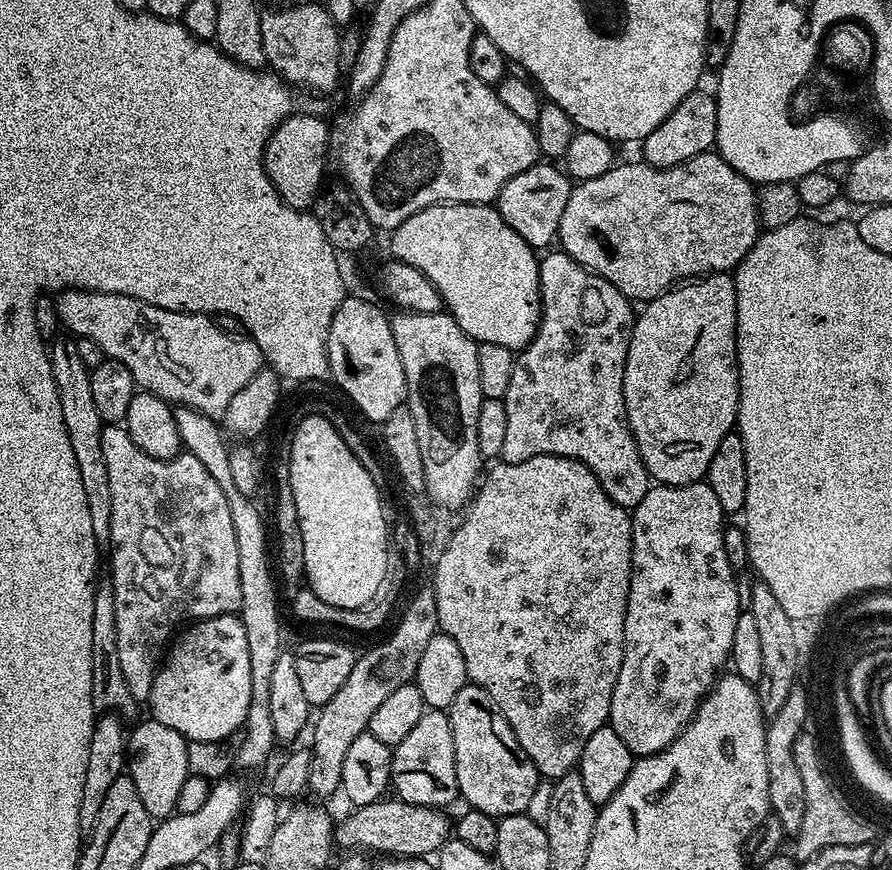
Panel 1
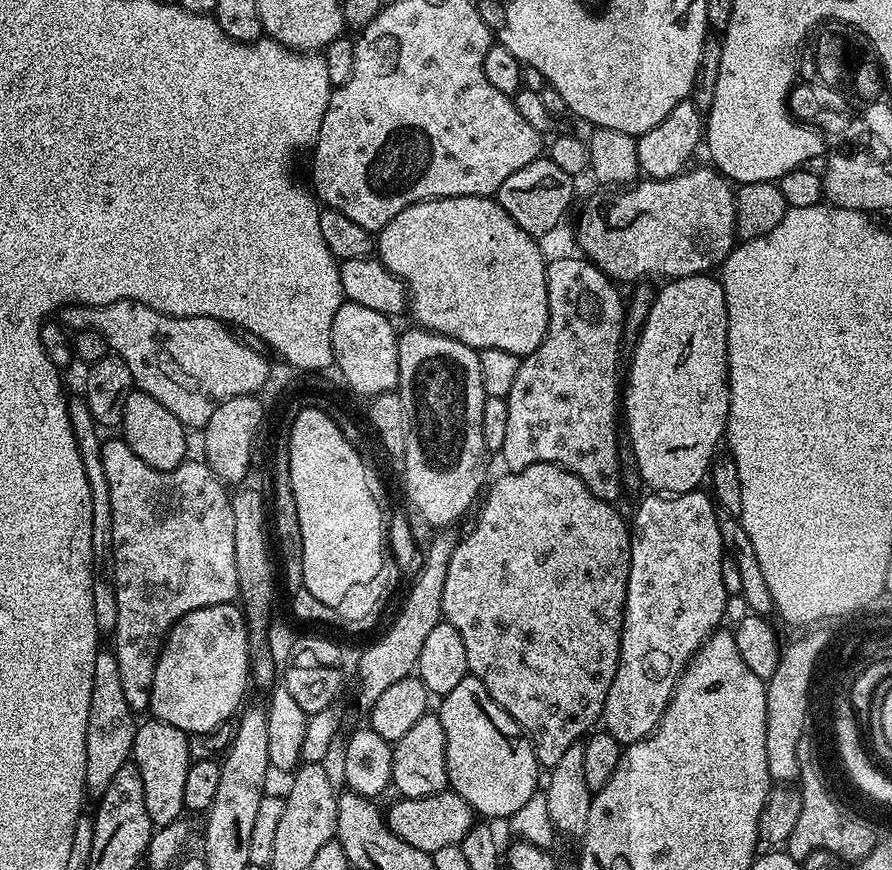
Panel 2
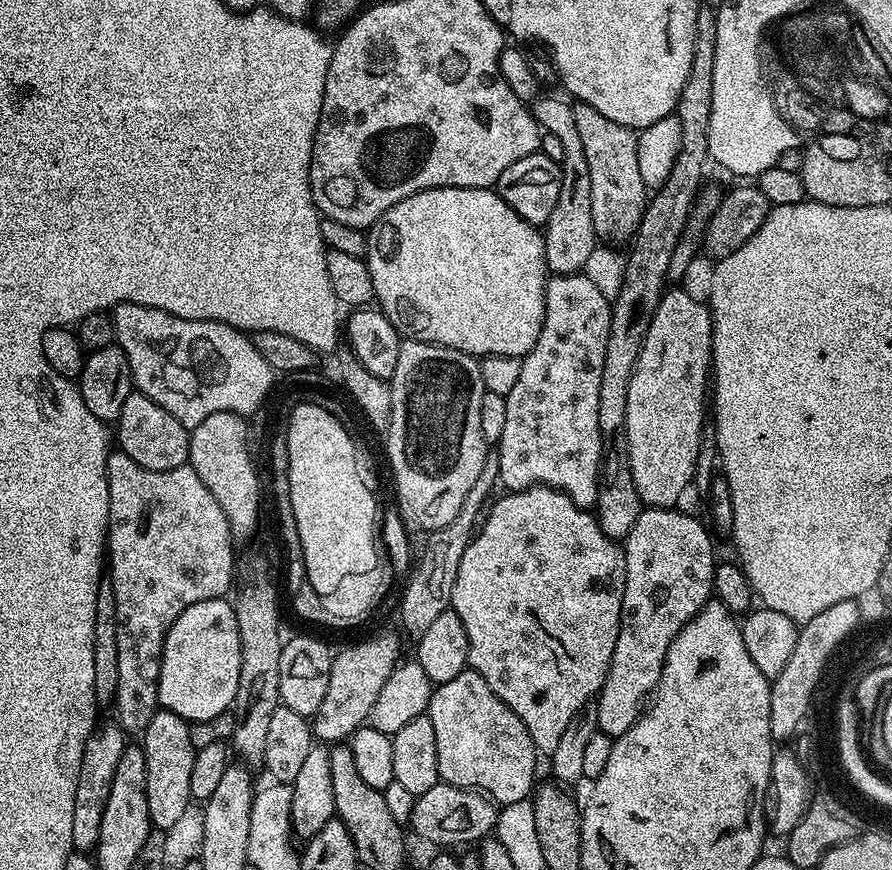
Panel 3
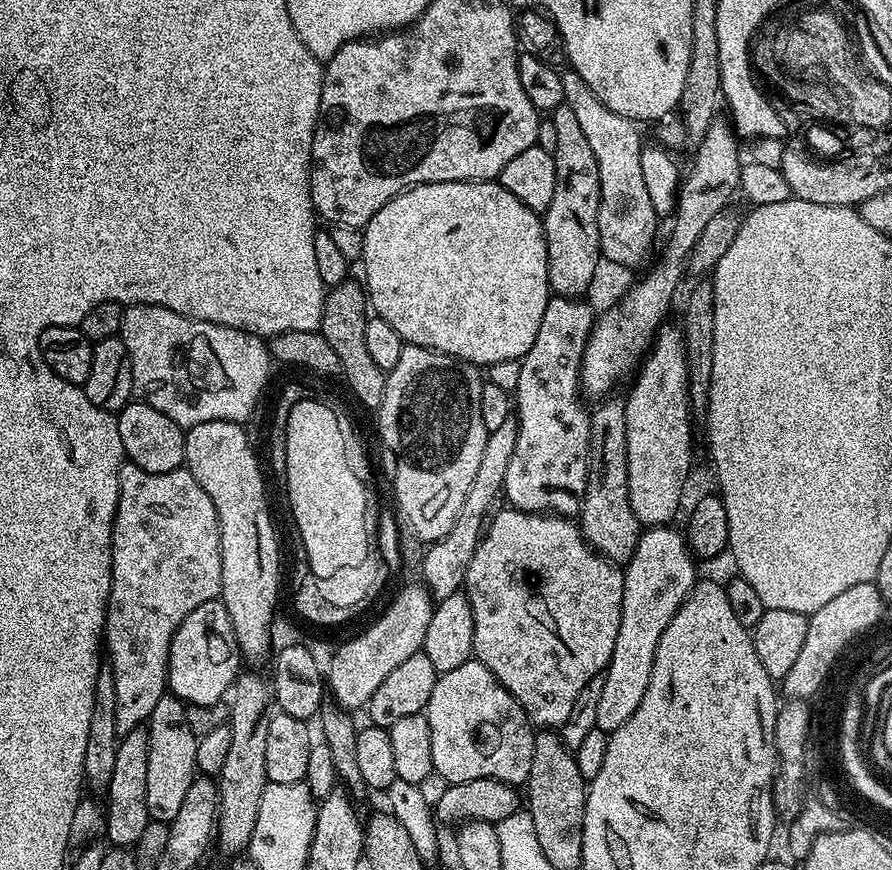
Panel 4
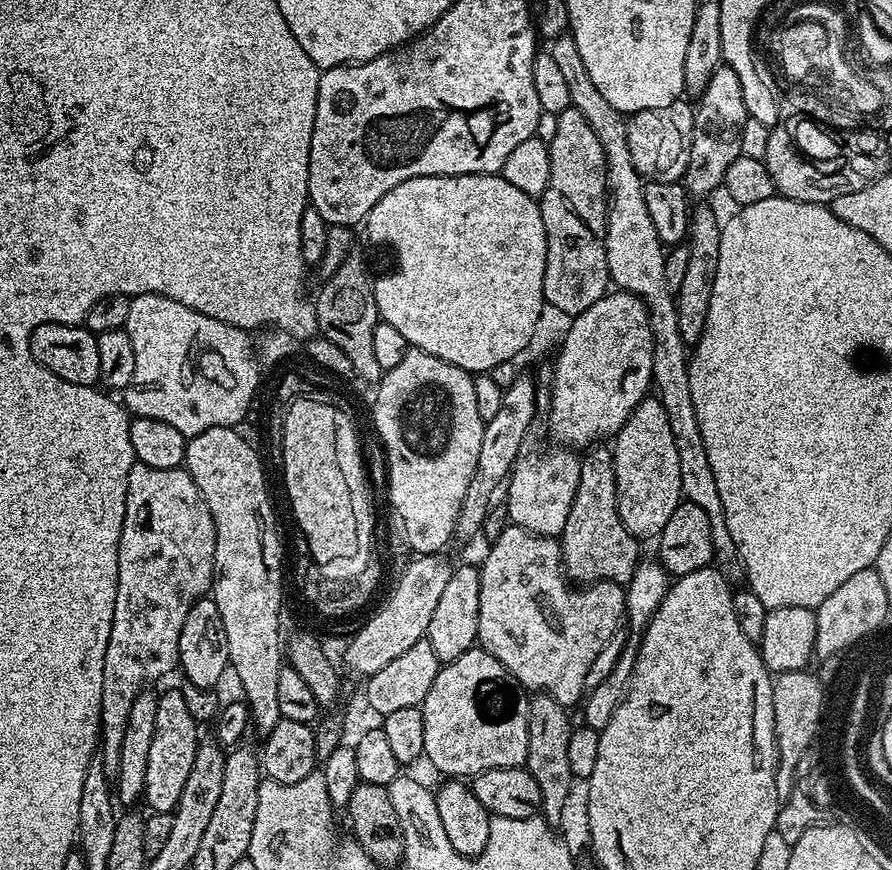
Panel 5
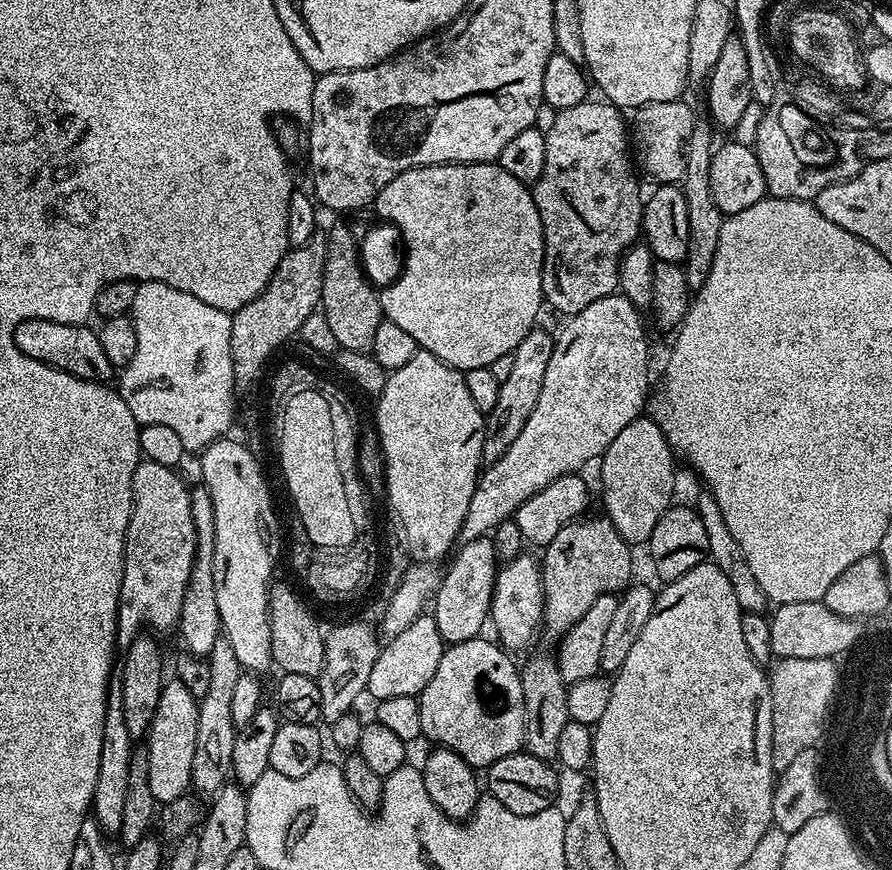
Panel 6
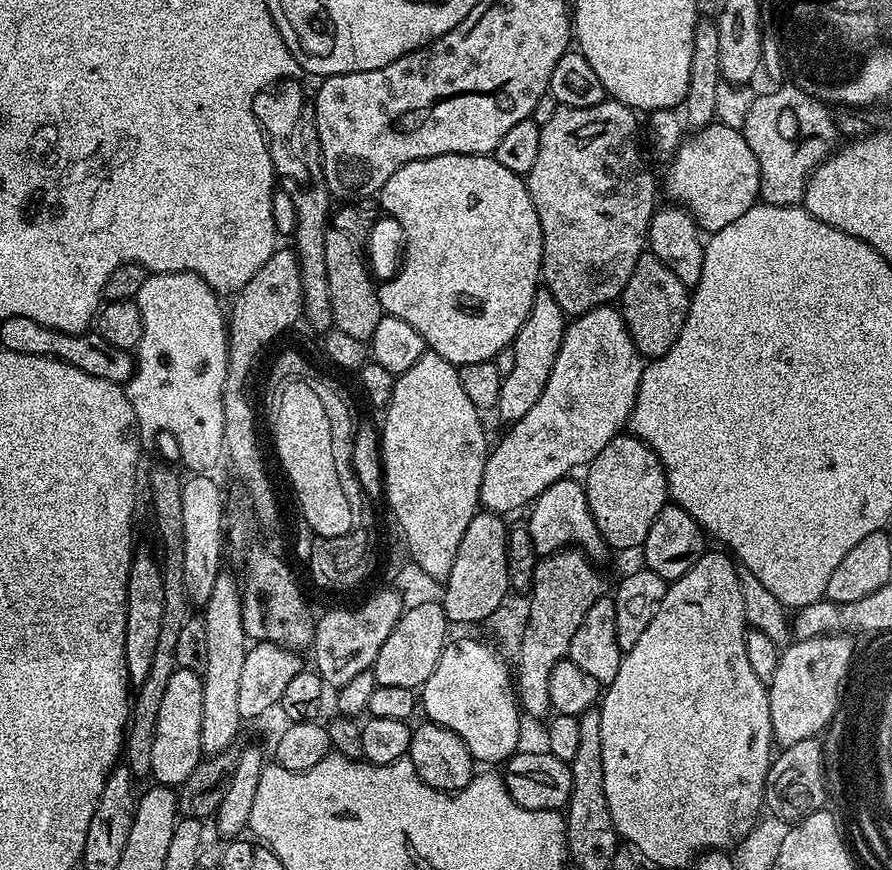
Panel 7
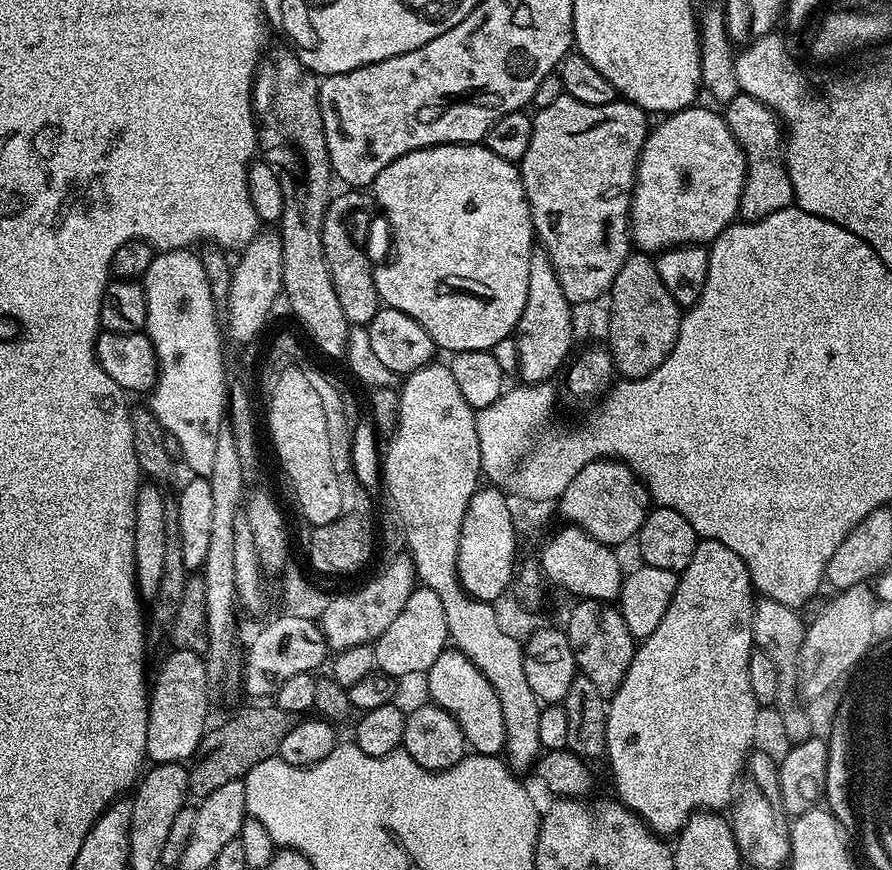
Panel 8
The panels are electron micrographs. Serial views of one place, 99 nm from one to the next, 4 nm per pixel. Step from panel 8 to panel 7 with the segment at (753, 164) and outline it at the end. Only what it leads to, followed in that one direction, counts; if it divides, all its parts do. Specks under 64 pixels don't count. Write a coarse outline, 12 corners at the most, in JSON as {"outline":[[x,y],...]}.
{"outline":[[790,92],[762,94],[742,129],[760,200],[803,201],[828,144],[788,128]]}

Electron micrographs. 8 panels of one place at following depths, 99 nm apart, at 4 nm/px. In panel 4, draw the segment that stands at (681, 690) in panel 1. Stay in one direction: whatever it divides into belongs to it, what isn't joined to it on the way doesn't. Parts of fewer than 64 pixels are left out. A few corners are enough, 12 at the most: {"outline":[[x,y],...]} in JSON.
{"outline":[[641,531],[596,726],[616,732],[698,579],[683,531]]}

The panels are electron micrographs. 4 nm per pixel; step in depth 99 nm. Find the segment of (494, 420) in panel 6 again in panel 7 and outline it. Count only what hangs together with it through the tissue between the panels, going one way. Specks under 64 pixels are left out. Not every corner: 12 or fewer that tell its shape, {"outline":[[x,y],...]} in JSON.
{"outline":[[537,291],[494,409],[515,422],[542,398],[566,313]]}

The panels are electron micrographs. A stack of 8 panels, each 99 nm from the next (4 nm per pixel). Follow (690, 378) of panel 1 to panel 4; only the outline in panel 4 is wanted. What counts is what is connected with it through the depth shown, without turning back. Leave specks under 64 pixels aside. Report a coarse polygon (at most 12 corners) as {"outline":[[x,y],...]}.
{"outline":[[661,327],[624,400],[630,510],[668,526],[692,468],[686,350]]}

